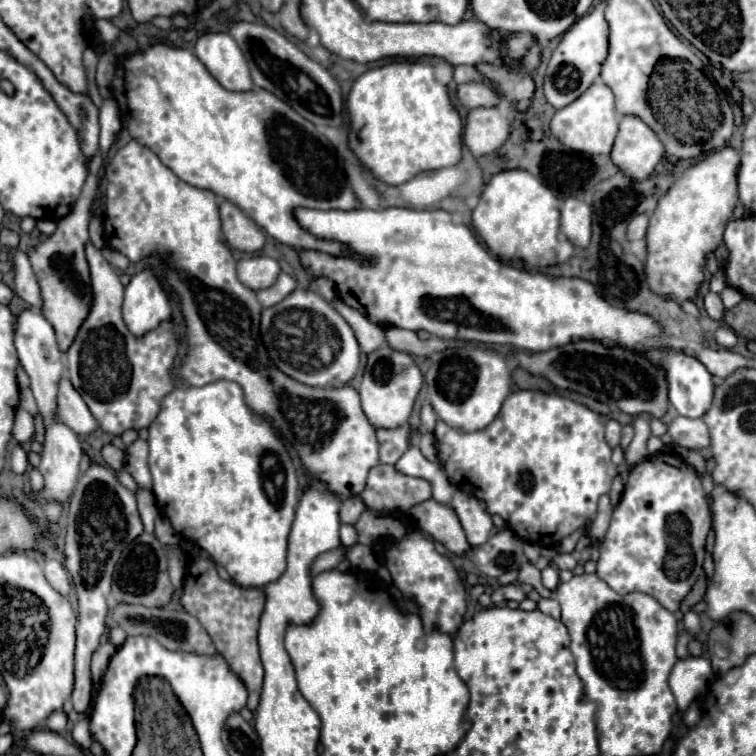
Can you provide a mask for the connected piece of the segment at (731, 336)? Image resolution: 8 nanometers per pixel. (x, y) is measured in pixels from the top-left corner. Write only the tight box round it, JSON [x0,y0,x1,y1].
[716,326,738,348]

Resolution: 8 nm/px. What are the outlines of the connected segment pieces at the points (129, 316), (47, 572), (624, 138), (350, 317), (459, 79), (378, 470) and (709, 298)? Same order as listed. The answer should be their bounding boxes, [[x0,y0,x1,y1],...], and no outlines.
[[122,270,172,336],[44,560,72,596],[610,116,664,180],[332,300,386,354],[454,66,480,84],[360,464,432,514],[704,292,726,320]]

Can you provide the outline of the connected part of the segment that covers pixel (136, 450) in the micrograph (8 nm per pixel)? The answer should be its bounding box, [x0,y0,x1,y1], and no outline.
[126,440,152,492]

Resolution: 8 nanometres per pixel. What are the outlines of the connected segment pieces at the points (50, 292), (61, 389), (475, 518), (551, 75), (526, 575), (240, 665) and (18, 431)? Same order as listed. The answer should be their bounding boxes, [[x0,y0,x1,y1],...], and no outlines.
[[28,154,102,352],[56,376,96,434],[448,490,492,546],[544,2,608,108],[518,562,554,598],[182,554,266,712],[12,408,34,444]]

